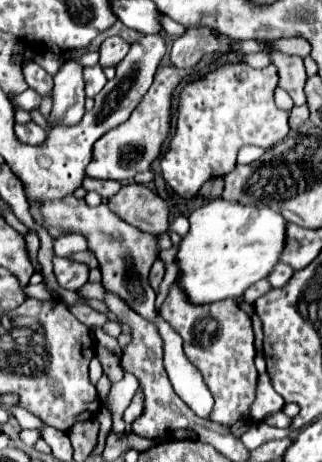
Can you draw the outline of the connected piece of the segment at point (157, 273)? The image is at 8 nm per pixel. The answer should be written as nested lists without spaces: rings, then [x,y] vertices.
[[[157,258],[157,260],[153,262],[153,266],[151,266],[151,272],[149,272],[149,284],[151,284],[151,288],[153,288],[155,292],[159,290],[159,284],[161,284],[161,280],[163,280],[163,274],[165,274],[163,262]]]

